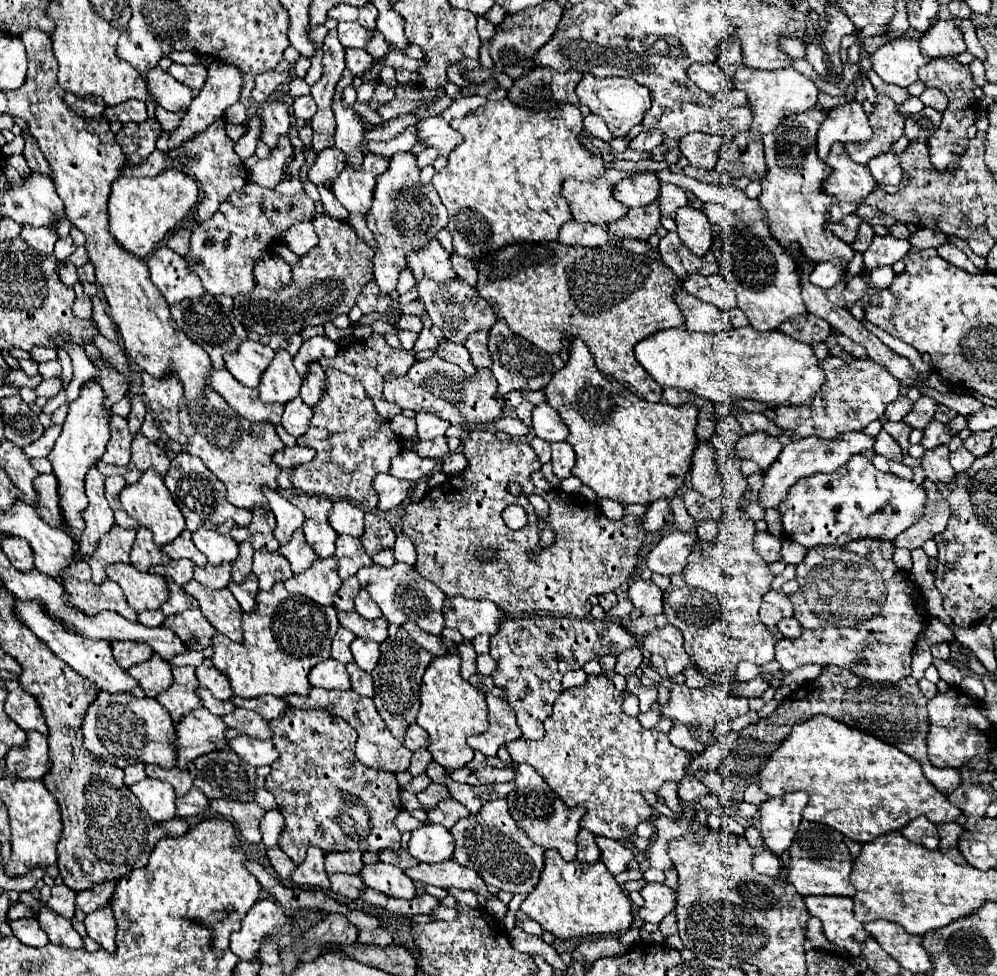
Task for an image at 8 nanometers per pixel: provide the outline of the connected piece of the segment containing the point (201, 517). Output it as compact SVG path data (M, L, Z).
M180 451L170 463L170 469L164 477L166 487L170 489L176 505L180 507L184 519L186 519L186 529L188 531L198 531L202 527L218 527L224 521L232 519L236 525L248 525L252 521L252 511L234 507L232 503L226 501L226 485L214 477L214 473L194 455Z

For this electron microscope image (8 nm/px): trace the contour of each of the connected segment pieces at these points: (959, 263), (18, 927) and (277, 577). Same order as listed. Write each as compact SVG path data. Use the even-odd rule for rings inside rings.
M946 243L946 245L940 245L936 251L938 251L940 257L944 257L946 261L950 261L952 265L956 265L956 267L968 271L968 273L978 273L978 269L970 263L970 259L958 247L952 247L952 245Z
M18 919L10 923L14 935L30 947L42 947L48 943L48 935L42 931L42 927L38 925L36 919Z
M256 551L252 571L256 573L258 587L262 591L270 591L274 587L274 583L286 581L286 579L290 579L290 575L294 575L290 571L290 563L286 563L284 555L266 553L266 551Z

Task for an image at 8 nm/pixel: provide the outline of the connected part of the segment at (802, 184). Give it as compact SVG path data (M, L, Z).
M816 105L810 111L788 115L774 129L774 133L762 137L768 171L764 179L760 179L762 193L758 199L766 209L770 233L782 247L788 247L790 241L798 241L802 253L814 263L840 257L846 265L852 261L854 249L826 231L828 207L830 203L834 203L834 199L830 199L830 195L826 195L824 191L824 183L830 177L830 167L816 155L816 133L826 115L828 111Z

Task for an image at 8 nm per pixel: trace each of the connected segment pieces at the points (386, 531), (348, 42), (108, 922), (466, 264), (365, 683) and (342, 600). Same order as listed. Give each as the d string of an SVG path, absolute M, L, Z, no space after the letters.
M368 511L364 517L364 523L366 523L366 527L364 527L364 535L362 535L362 545L370 557L374 557L382 549L394 545L394 539L396 539L394 529L384 517Z
M338 23L338 39L344 47L366 47L374 37L374 31L366 31L360 23Z
M104 905L92 913L86 915L84 919L88 935L106 951L114 953L116 951L116 921L112 915L110 905Z
M454 253L452 255L452 267L454 267L458 279L466 281L470 287L476 287L476 283L478 283L478 271L476 271L472 261L468 261L468 259L460 257L458 253Z
M350 663L346 665L350 677L352 677L352 689L358 693L358 695L364 695L364 697L372 697L374 695L374 689L372 689L372 675L362 671L356 663Z
M350 577L344 581L344 585L334 595L334 607L338 611L354 611L354 597L360 591L360 583L356 577Z

